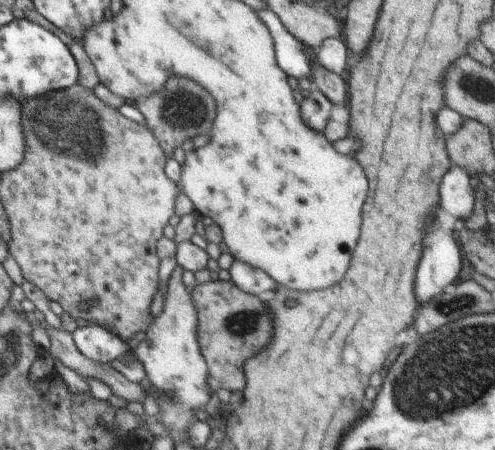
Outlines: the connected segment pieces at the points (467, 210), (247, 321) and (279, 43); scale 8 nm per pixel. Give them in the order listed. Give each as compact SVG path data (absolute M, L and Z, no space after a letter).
M454 166L440 184L442 196L442 210L450 221L462 218L467 220L473 213L475 190L471 184L471 177L460 168Z
M211 281L196 285L191 298L198 314L197 340L210 368L208 376L211 391L218 389L242 390L244 372L242 362L254 356L272 336L272 320L266 301L243 292L230 281Z
M256 10L260 20L268 26L275 43L275 54L278 65L290 78L308 78L312 80L312 60L306 56L304 44L286 32L282 22L272 10Z

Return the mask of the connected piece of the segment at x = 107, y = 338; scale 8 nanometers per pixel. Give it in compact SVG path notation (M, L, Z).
M103 326L76 328L71 336L78 351L93 362L111 363L132 349L130 342L120 340L110 329Z

